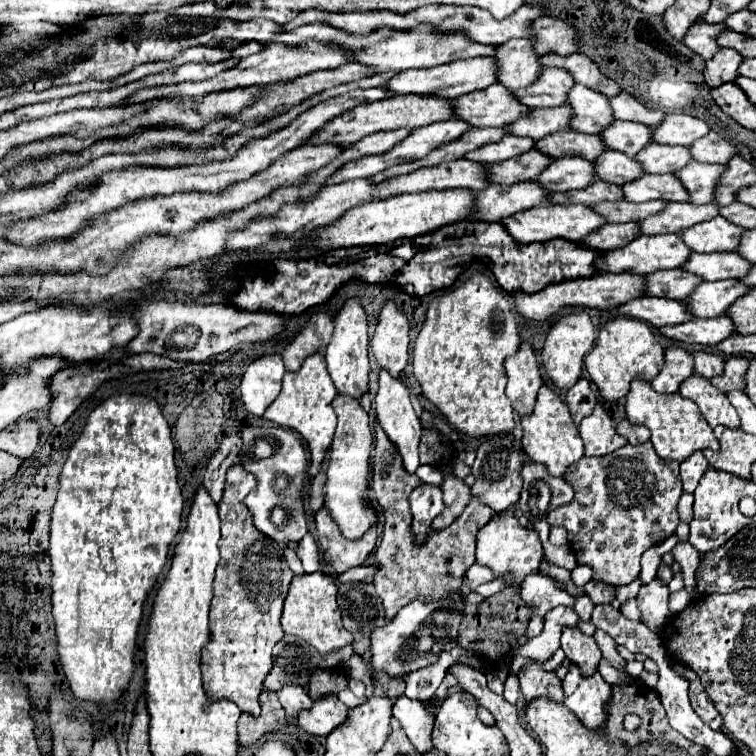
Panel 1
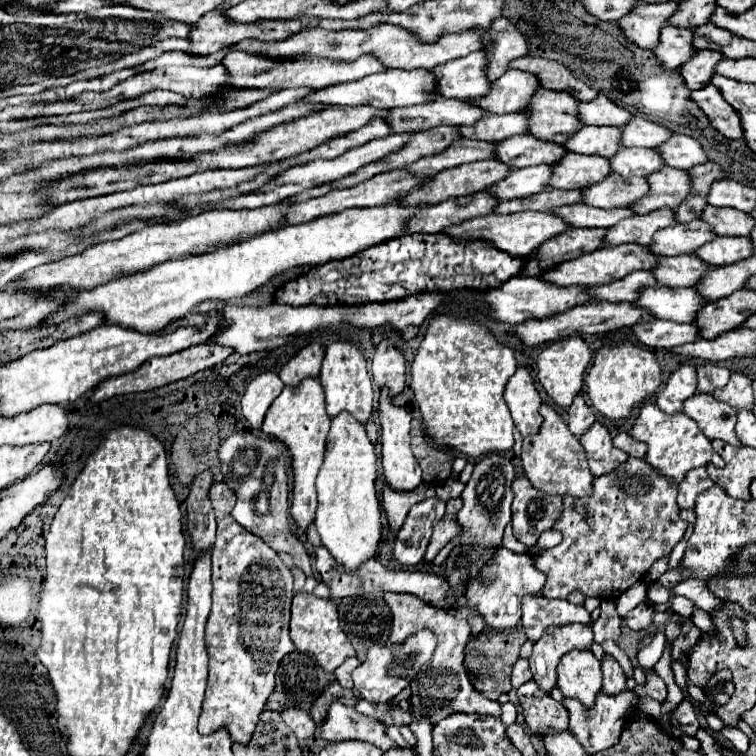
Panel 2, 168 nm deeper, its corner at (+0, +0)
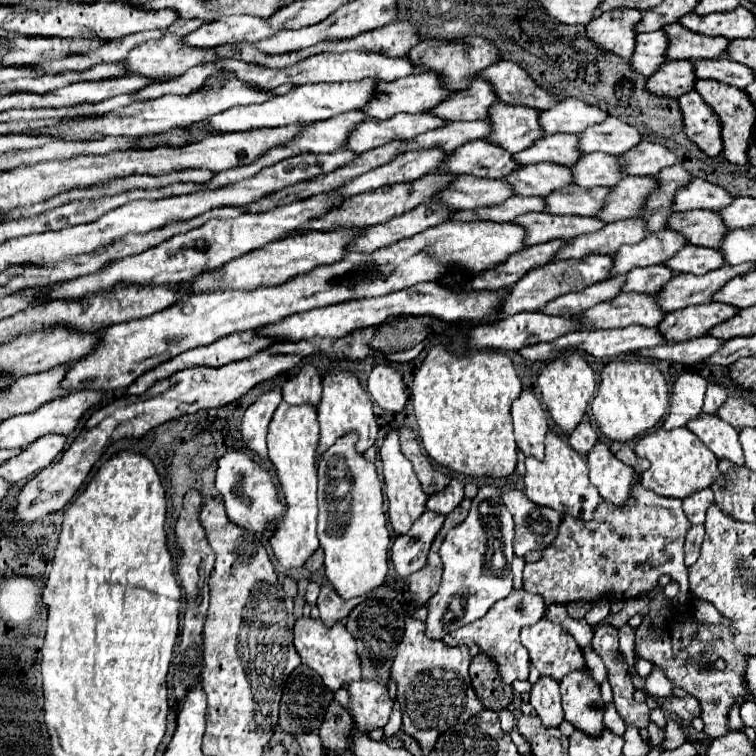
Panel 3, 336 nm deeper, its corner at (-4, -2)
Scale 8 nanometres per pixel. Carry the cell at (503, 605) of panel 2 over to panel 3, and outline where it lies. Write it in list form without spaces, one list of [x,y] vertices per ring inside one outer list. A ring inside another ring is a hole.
[[[512,589],[512,593],[508,597],[504,597],[502,601],[496,601],[484,617],[458,627],[450,635],[458,641],[472,639],[484,653],[488,653],[498,663],[502,681],[506,685],[512,685],[512,681],[516,681],[516,679],[528,679],[528,667],[530,667],[528,653],[526,653],[524,645],[520,643],[520,629],[536,623],[544,615],[544,611],[546,611],[546,605],[544,605],[542,597],[528,593],[526,589]]]

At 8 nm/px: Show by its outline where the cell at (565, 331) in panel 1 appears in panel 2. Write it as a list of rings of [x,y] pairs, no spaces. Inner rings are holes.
[[[578,335],[554,341],[540,353],[540,357],[538,357],[538,381],[544,387],[544,391],[548,393],[548,397],[552,399],[552,403],[556,403],[560,409],[568,409],[570,403],[574,401],[574,397],[582,393],[584,371],[588,369],[590,359],[592,359],[592,353],[590,353],[588,345],[584,343],[584,339]]]

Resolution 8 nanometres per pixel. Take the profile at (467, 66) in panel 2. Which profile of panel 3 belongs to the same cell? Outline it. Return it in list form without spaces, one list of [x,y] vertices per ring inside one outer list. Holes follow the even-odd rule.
[[[424,71],[418,75],[408,75],[398,81],[380,83],[378,95],[366,105],[368,117],[388,119],[396,113],[428,113],[446,97],[446,89],[442,89],[442,77],[432,71]]]

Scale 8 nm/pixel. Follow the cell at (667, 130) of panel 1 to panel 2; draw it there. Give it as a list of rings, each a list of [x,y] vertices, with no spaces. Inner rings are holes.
[[[632,117],[622,129],[622,137],[620,143],[624,147],[658,147],[664,143],[666,137],[672,135],[670,129],[666,127],[658,127],[656,123],[650,123],[646,119],[640,117]]]

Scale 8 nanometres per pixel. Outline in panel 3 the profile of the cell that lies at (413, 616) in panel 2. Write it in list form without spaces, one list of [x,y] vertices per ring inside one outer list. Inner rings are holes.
[[[406,615],[404,637],[392,663],[392,679],[398,685],[396,699],[404,715],[402,731],[418,739],[424,755],[434,749],[438,735],[458,723],[468,721],[472,715],[484,709],[482,701],[478,701],[478,695],[470,685],[468,665],[470,653],[466,645],[450,647],[444,641],[430,641],[430,637],[426,637],[426,623]]]

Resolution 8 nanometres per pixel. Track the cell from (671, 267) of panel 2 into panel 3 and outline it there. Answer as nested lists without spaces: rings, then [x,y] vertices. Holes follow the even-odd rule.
[[[650,265],[650,267],[642,267],[642,269],[632,269],[626,277],[626,283],[622,287],[622,291],[638,291],[638,293],[658,293],[658,289],[662,289],[662,285],[666,285],[666,281],[670,281],[670,277],[676,277],[678,273],[670,273],[670,269],[666,269],[666,265]]]

